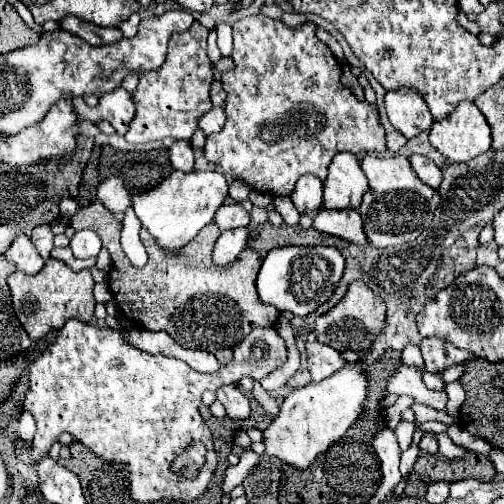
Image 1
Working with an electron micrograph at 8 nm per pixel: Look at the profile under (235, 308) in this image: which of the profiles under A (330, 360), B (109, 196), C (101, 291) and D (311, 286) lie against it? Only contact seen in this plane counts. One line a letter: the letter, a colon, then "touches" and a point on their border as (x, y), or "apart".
A: apart
B: touches (104, 206)
C: touches (110, 289)
D: touches (257, 290)

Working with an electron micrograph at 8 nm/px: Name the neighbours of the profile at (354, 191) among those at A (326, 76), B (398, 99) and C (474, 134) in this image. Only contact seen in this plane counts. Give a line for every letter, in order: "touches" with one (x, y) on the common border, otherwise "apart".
A: touches (333, 158)
B: apart
C: apart

